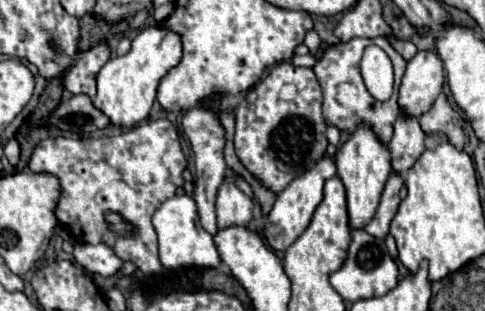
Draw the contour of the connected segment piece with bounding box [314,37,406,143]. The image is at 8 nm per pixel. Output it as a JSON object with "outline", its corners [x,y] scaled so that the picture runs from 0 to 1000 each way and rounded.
{"outline":[[[730,119],[722,125],[718,138],[697,138],[689,151],[680,151],[652,203],[647,215],[647,235],[656,248],[656,267],[664,280],[664,299],[668,299],[668,389],[676,402],[689,402],[697,415],[713,415],[713,421],[730,421],[738,395],[755,395],[771,415],[771,428],[784,441],[784,453],[800,460],[804,441],[808,441],[808,402],[825,363],[825,344],[821,344],[821,305],[808,305],[800,325],[784,331],[775,325],[746,248],[742,248],[742,190],[746,190],[746,164],[751,151],[759,145],[779,145],[788,151],[800,183],[808,190],[812,203],[812,299],[821,293],[825,280],[825,260],[829,260],[829,241],[833,241],[833,222],[837,222],[837,196],[833,183],[804,145],[804,132],[796,119],[775,119],[775,125],[742,125],[742,119]]]}

